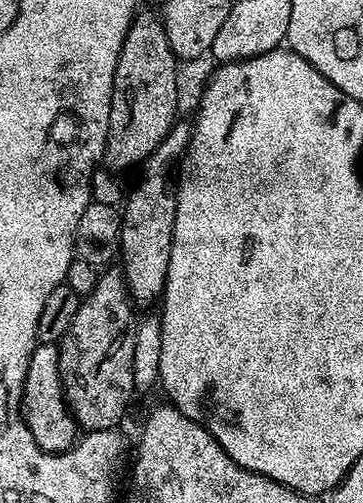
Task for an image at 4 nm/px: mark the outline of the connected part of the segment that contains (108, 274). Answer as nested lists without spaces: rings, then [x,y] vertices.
[[[109,265],[99,272],[99,279],[95,289],[89,295],[81,298],[78,313],[74,317],[74,321],[70,321],[70,329],[66,329],[64,338],[58,344],[60,348],[61,385],[64,400],[67,403],[67,411],[75,419],[77,428],[84,430],[85,427],[85,432],[110,431],[119,428],[121,426],[119,423],[124,419],[124,410],[127,409],[128,402],[132,399],[132,390],[136,387],[136,315],[132,310],[134,310],[134,304],[132,298],[128,296],[128,286],[124,284],[123,270],[119,266]]]

